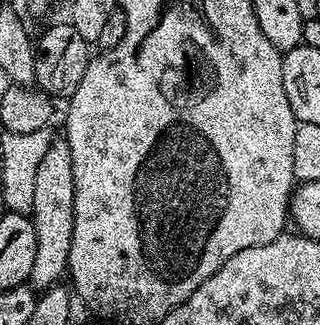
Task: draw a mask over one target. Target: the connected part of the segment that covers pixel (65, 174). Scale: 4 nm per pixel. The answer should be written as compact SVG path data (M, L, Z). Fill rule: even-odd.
M62 139L52 140L50 147L46 147L46 155L42 155L42 163L38 163L30 216L38 245L34 247L34 267L30 270L27 284L33 290L43 291L65 280L74 229L74 169L70 167L70 147Z

